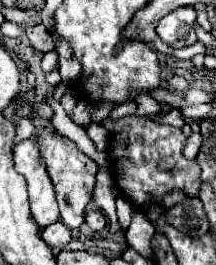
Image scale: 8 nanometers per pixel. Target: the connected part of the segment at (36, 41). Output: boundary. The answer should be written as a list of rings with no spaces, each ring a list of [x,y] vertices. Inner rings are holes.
[[[43,24],[36,25],[38,27],[25,27],[27,37],[29,38],[32,46],[37,50],[52,51],[55,49],[52,37]]]

